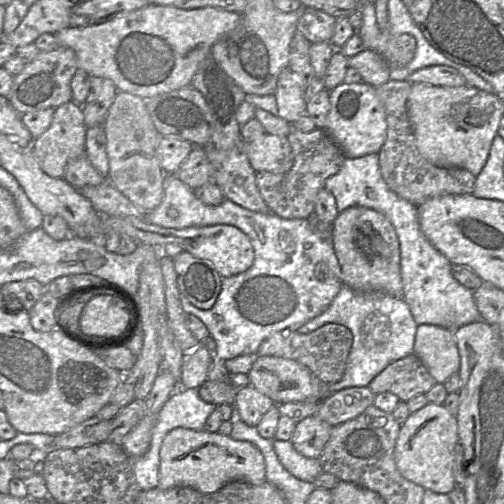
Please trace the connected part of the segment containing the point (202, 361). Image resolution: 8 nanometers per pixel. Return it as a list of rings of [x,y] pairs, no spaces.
[[[203,344],[190,352],[184,352],[179,388],[198,389],[208,379],[208,369],[213,357],[214,354]]]

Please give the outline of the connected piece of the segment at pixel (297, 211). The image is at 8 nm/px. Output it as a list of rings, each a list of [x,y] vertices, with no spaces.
[[[292,128],[287,140],[292,149],[290,169],[284,173],[256,172],[256,185],[272,213],[284,219],[308,219],[314,214],[318,192],[327,178],[340,170],[346,157],[324,129],[302,132]]]

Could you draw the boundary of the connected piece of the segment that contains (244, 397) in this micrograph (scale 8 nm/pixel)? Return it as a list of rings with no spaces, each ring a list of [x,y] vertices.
[[[248,384],[238,389],[234,401],[234,407],[238,410],[242,421],[248,426],[255,427],[275,405],[270,397]]]

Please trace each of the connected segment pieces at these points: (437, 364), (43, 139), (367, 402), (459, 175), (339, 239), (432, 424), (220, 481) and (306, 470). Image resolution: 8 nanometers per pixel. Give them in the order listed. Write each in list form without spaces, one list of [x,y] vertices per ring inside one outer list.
[[[432,324],[419,325],[413,353],[421,360],[436,383],[443,384],[459,371],[460,357],[452,330]]]
[[[74,101],[55,108],[49,127],[31,144],[31,152],[41,169],[53,178],[64,178],[67,163],[85,154],[86,129],[82,107]]]
[[[368,386],[349,387],[328,395],[315,415],[333,427],[362,414],[373,405],[374,398]]]
[[[390,79],[375,88],[384,105],[387,122],[386,140],[378,153],[383,180],[390,190],[415,206],[419,206],[434,197],[472,194],[476,181],[473,174],[462,168],[434,166],[419,152],[407,113],[407,101],[411,87],[412,83],[408,80],[395,81]]]
[[[359,206],[347,208],[338,213],[333,222],[331,237],[344,285],[358,292],[384,292],[402,298],[399,240],[393,225],[383,214]]]
[[[428,403],[411,413],[400,427],[394,450],[397,469],[404,478],[425,490],[448,494],[455,488],[453,465],[458,442],[457,418],[442,404]]]
[[[182,427],[172,429],[165,436],[160,449],[159,489],[190,487],[203,494],[211,494],[234,481],[255,486],[266,481],[264,457],[252,443],[236,440],[218,431]]]
[[[273,439],[275,453],[284,468],[297,479],[314,483],[323,472],[319,458],[308,458],[295,450],[289,441]]]

